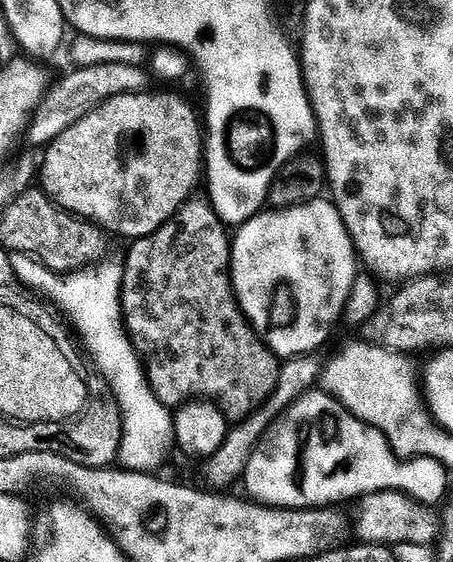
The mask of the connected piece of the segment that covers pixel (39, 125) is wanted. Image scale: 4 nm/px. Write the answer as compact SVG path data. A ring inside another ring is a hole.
M93 64L92 67L78 67L73 70L72 75L61 80L59 84L52 86L44 99L42 106L36 112L35 118L29 128L29 140L38 149L46 148L65 129L76 126L81 117L93 113L93 109L101 107L113 97L125 94L137 94L146 92L147 75L142 66L134 67L125 64Z

